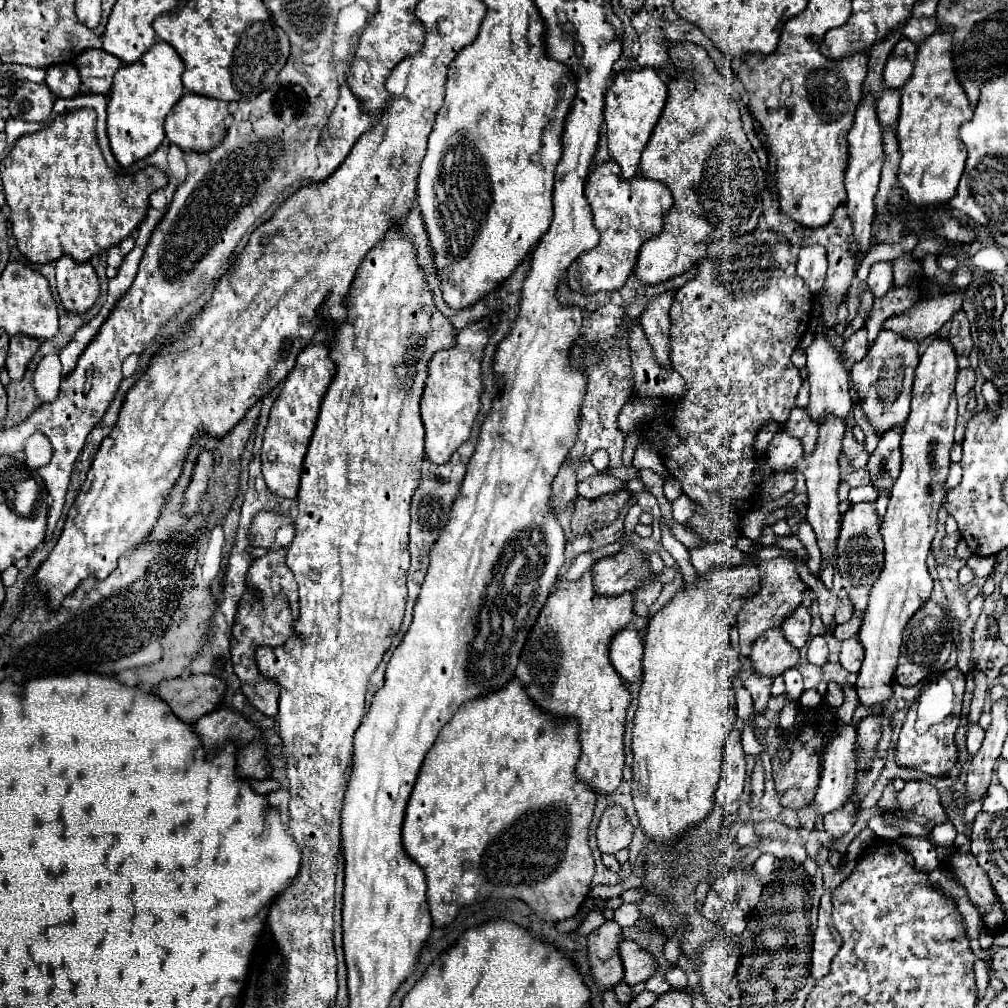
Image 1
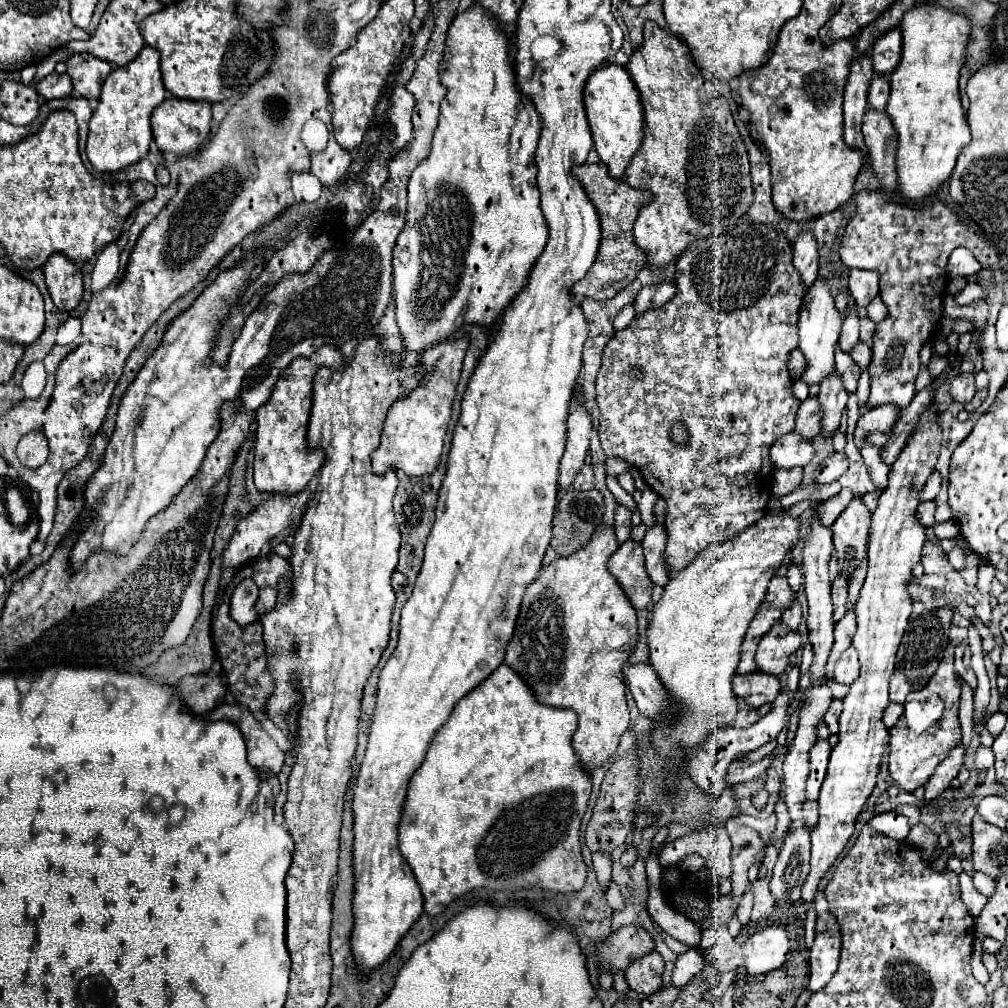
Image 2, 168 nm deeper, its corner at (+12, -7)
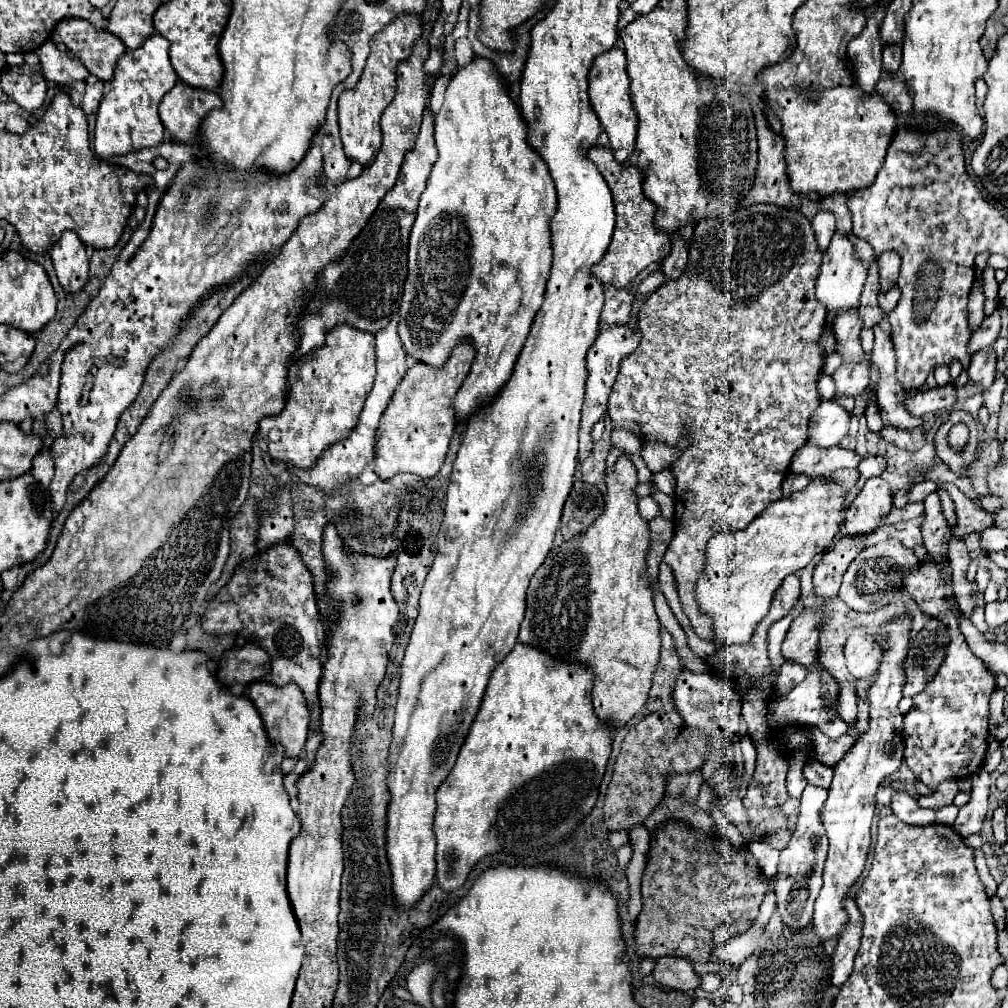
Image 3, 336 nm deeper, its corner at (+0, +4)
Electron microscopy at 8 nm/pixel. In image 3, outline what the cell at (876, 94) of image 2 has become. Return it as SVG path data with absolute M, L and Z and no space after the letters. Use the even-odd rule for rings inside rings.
M886 44L882 48L882 64L884 64L884 72L898 72L902 62L902 48L898 44Z

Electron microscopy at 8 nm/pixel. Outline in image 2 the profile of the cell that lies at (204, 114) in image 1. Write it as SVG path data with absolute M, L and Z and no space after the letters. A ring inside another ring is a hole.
M178 97L164 99L152 113L152 133L158 149L162 153L174 153L174 155L190 155L200 149L200 145L210 137L210 103L202 101L188 101Z

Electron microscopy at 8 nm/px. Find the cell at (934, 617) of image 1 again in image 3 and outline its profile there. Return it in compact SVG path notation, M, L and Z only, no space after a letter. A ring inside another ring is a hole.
M946 628L918 632L904 660L904 672L906 672L906 684L902 690L904 696L916 696L918 692L922 692L926 680L934 676L938 664L942 662L942 650L946 648L946 640L948 640Z

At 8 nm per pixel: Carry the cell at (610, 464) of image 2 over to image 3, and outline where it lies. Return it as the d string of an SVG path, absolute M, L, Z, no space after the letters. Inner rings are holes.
M620 456L616 460L616 464L606 470L606 476L604 476L604 482L606 482L606 496L604 496L604 512L590 524L590 528L578 536L574 536L572 540L566 540L562 546L554 548L548 552L544 564L538 568L538 572L534 574L530 586L528 586L528 608L526 608L526 618L522 620L522 626L520 626L520 634L518 634L518 642L522 644L532 644L544 652L548 652L550 656L558 658L558 660L566 660L566 662L582 662L582 664L588 664L594 668L594 688L592 688L592 700L594 700L594 710L598 714L600 720L610 720L610 724L614 728L626 724L636 712L642 710L642 706L646 704L648 700L648 692L650 692L650 686L652 686L652 676L654 676L654 670L656 670L656 664L658 664L658 658L660 658L660 622L658 622L658 616L656 616L656 610L654 610L654 590L652 590L652 584L650 584L650 576L648 576L648 570L646 570L646 554L650 550L650 530L648 530L648 520L644 520L638 512L638 496L634 494L634 488L638 486L638 478L636 478L636 466L632 464L632 460L628 460L626 456Z

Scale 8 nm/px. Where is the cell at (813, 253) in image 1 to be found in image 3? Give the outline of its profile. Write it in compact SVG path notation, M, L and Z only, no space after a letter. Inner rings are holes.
M818 212L812 220L812 228L818 240L818 248L824 252L824 248L830 244L830 238L834 234L834 214L832 212Z

